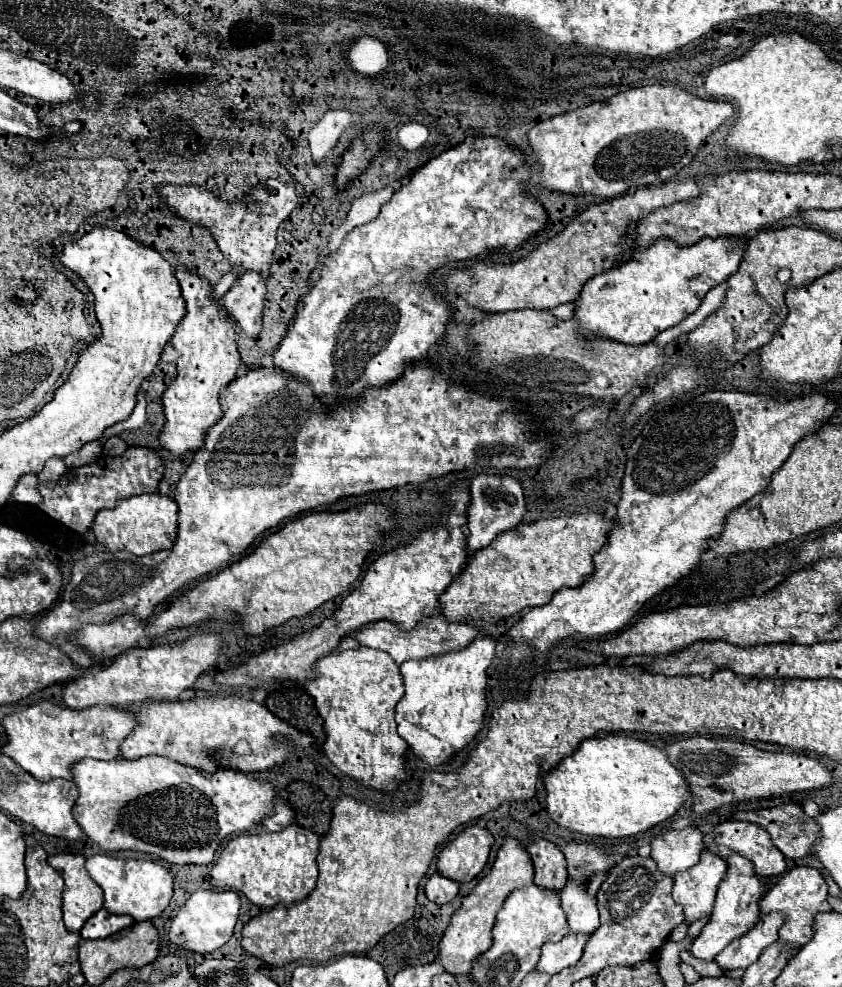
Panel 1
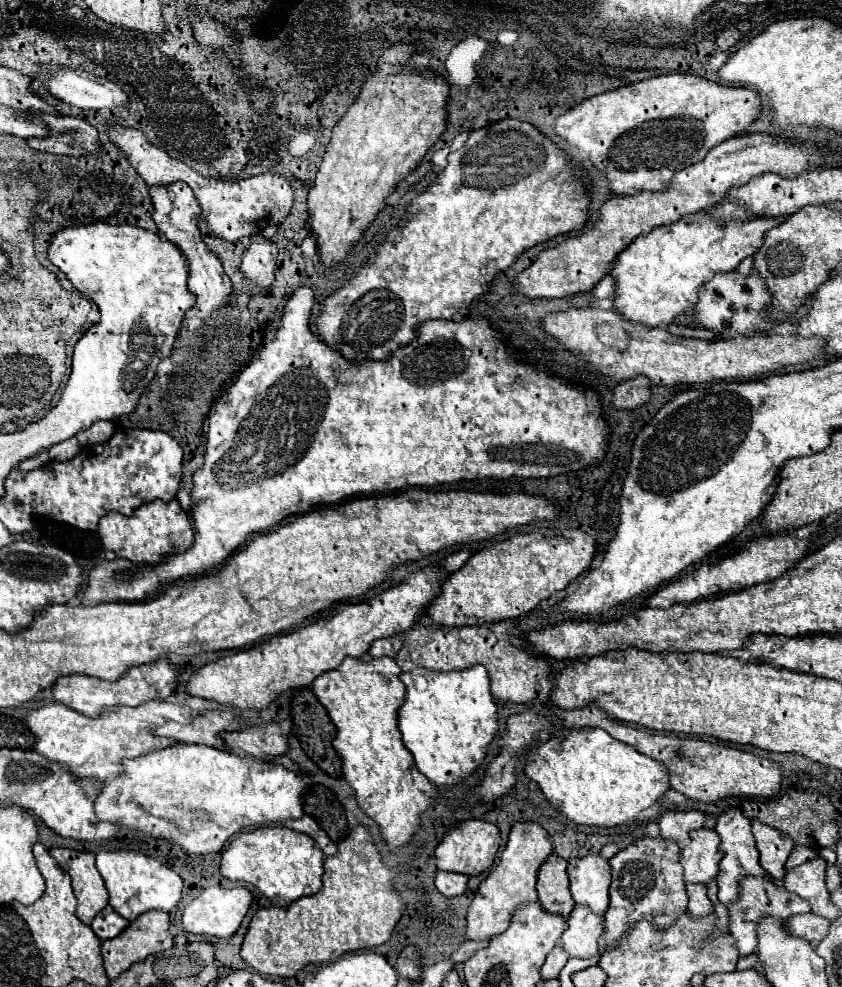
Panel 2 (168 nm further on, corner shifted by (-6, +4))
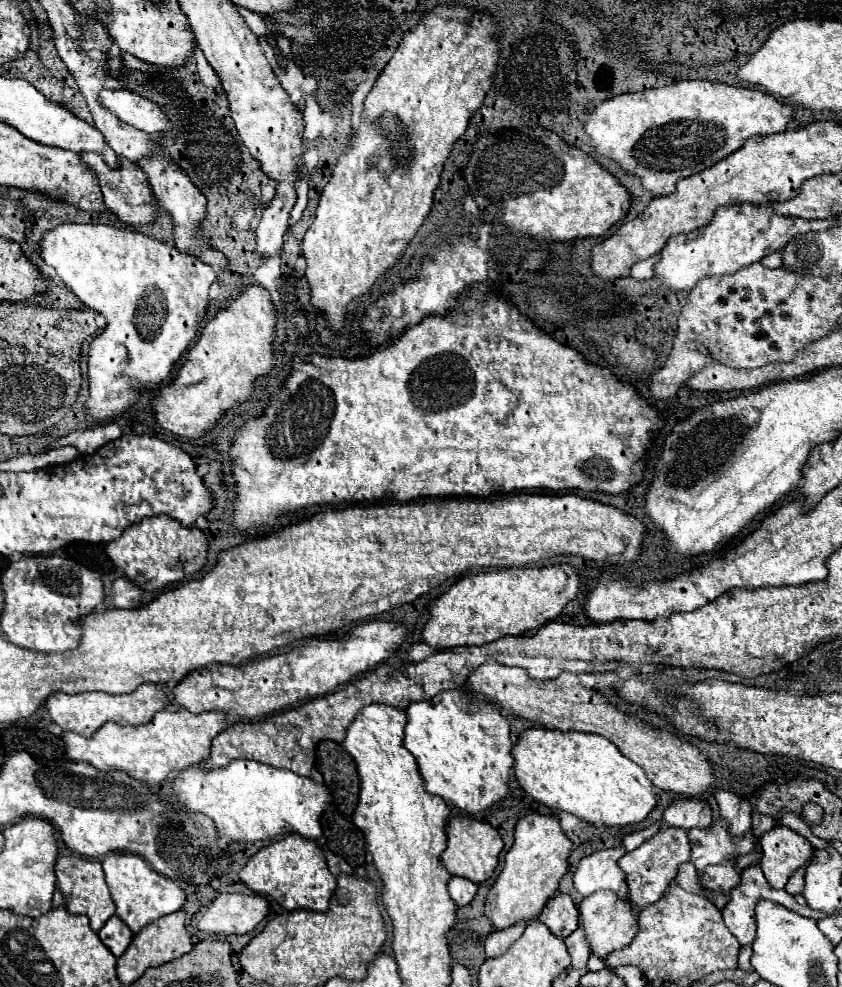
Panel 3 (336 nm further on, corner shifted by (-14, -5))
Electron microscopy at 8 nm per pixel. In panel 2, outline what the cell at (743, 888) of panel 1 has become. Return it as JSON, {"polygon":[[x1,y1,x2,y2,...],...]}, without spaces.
{"polygon":[[728,808,726,812,720,814,718,822,716,822,716,832,720,834,720,848,724,850,724,858,720,860,720,874,718,874,718,900,722,904,730,904,732,900,736,900,738,896,738,880,742,876,764,876,768,880,772,880,758,862,758,850,756,850,756,842,754,836,750,832,750,820,746,816,742,816,740,808]]}

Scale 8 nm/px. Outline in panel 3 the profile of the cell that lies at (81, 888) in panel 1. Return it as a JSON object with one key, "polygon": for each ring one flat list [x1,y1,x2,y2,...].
{"polygon":[[76,855,70,857,60,857,56,861,56,879,58,879,58,887,64,893,64,901,66,901,66,909,70,913,80,913,80,915,88,915,90,919,90,927,94,931,100,931,102,925,114,915,114,901,110,897,110,891,106,887,104,881,104,871,102,871,102,863,100,861,88,861]]}

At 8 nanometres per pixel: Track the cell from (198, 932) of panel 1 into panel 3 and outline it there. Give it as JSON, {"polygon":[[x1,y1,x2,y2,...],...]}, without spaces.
{"polygon":[[216,895,208,911,200,917,198,929,212,937,244,935,252,931,266,915,268,899,262,895]]}

